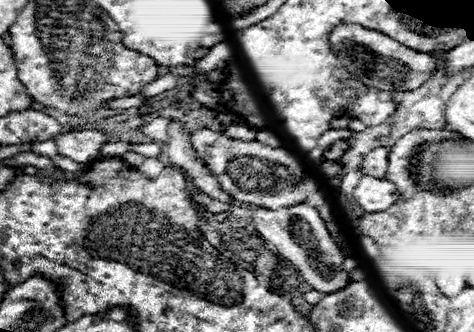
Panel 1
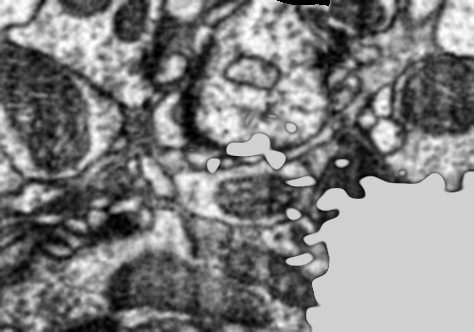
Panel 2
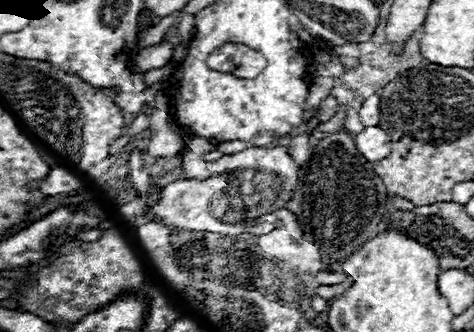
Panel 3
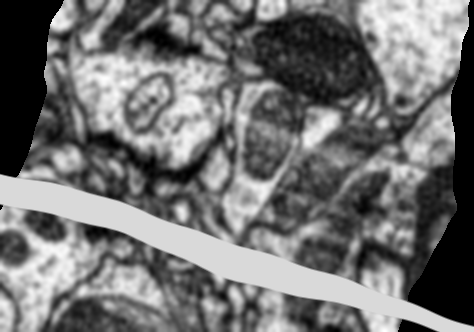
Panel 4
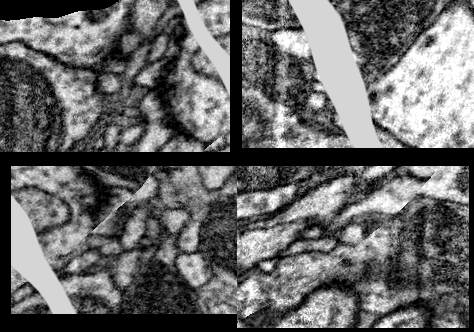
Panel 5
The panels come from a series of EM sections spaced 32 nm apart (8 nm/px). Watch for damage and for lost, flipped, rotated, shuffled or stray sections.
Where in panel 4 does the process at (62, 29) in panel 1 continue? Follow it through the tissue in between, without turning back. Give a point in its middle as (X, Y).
(119, 330)

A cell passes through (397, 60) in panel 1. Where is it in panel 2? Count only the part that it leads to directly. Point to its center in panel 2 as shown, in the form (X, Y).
(355, 9)

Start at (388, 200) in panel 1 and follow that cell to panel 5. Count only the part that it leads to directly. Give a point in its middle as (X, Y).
(195, 269)

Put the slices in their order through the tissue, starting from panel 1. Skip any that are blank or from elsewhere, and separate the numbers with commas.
1, 2, 3, 4, 5

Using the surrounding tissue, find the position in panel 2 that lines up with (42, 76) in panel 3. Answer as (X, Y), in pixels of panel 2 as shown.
(48, 69)

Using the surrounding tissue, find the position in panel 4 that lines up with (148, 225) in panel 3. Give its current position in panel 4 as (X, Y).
(247, 237)

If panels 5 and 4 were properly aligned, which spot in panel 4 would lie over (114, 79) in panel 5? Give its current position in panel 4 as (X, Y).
(120, 240)

